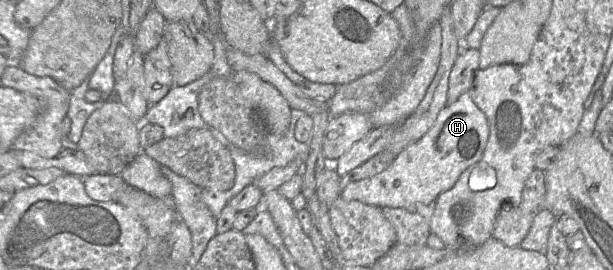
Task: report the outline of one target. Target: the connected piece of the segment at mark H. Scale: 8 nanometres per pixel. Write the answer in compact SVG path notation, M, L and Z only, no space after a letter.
M465 92L455 102L445 105L428 131L404 148L384 171L347 184L341 189L340 198L380 208L416 209L417 205L435 202L468 167L480 161L488 138L486 115Z

